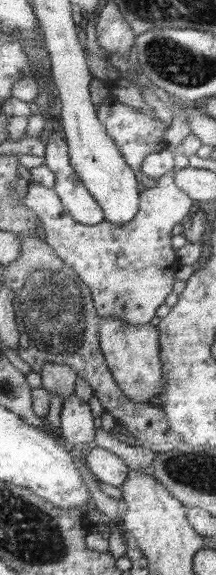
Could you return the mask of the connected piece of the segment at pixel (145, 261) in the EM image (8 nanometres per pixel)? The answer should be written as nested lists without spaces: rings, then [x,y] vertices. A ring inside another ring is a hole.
[[[171,173],[155,179],[156,185],[141,191],[139,209],[131,222],[117,227],[111,223],[90,226],[78,224],[60,202],[52,189],[28,182],[22,204],[39,217],[44,231],[45,243],[53,248],[89,288],[96,314],[101,318],[116,317],[127,325],[149,324],[155,317],[155,309],[163,303],[171,291],[173,279],[169,279],[169,267],[175,263],[175,254],[169,245],[169,231],[173,225],[189,213],[194,201],[171,181]]]

